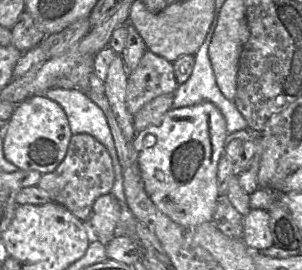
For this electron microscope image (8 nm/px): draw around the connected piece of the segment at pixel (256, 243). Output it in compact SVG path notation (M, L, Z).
M251 209L243 217L243 242L252 251L261 251L273 246L273 239L269 226L268 211Z

